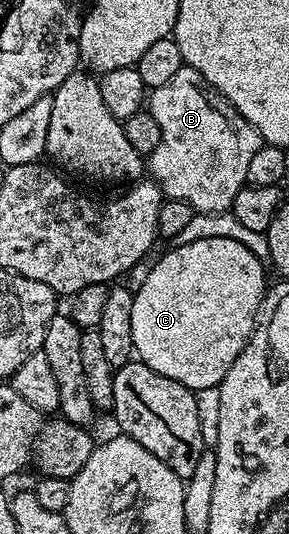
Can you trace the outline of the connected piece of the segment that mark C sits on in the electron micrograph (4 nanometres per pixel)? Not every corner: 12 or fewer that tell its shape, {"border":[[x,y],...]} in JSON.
{"border":[[237,239],[171,247],[134,294],[138,360],[218,387],[269,288]]}

